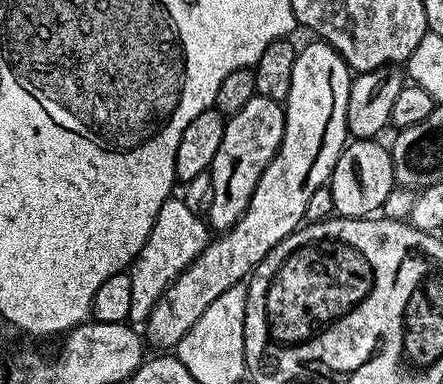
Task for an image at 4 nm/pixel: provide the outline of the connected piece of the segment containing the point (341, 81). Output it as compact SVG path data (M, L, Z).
M311 41L315 42L295 55L279 151L261 180L257 180L257 188L241 217L229 230L222 231L216 242L208 241L203 254L157 300L145 323L145 338L150 345L152 342L163 346L159 348L175 348L221 292L244 281L273 247L299 229L313 192L330 183L333 168L349 141L347 109L353 71L328 42Z

